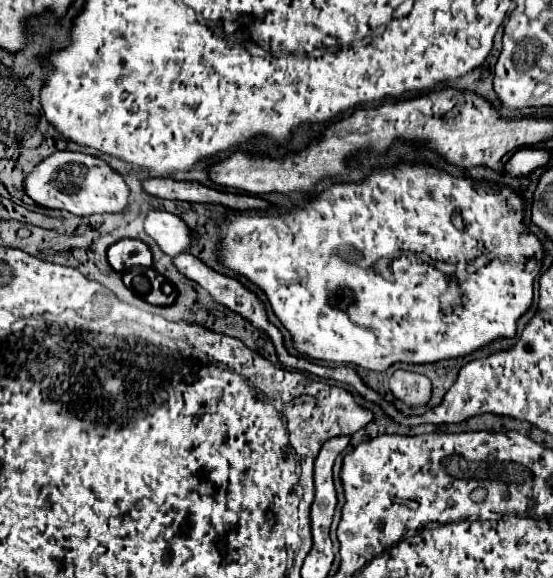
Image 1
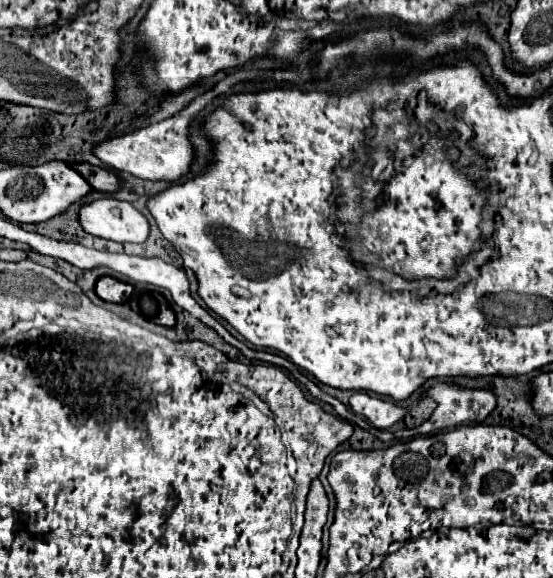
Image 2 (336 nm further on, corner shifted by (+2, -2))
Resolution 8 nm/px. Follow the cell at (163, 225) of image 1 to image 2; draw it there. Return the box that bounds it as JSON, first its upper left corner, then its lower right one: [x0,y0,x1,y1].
[80,198,150,242]

